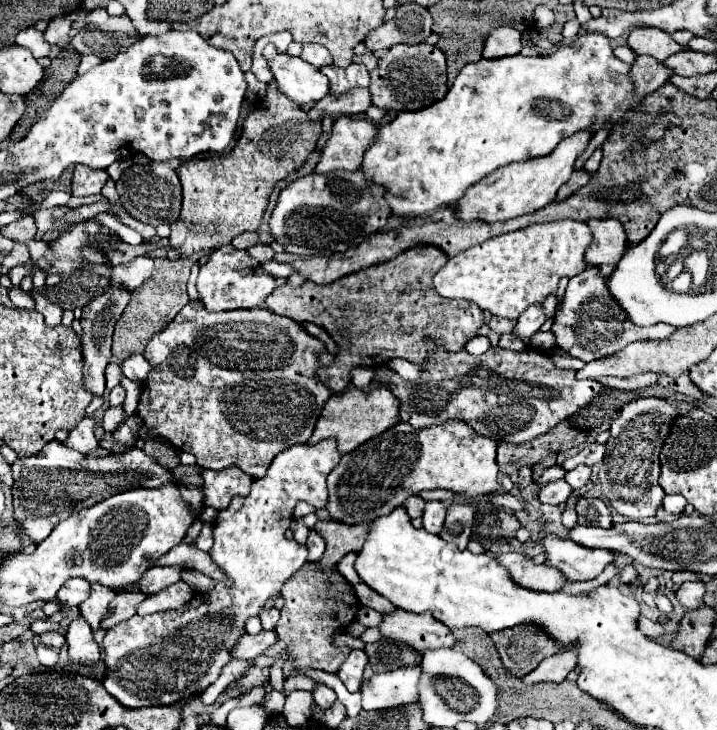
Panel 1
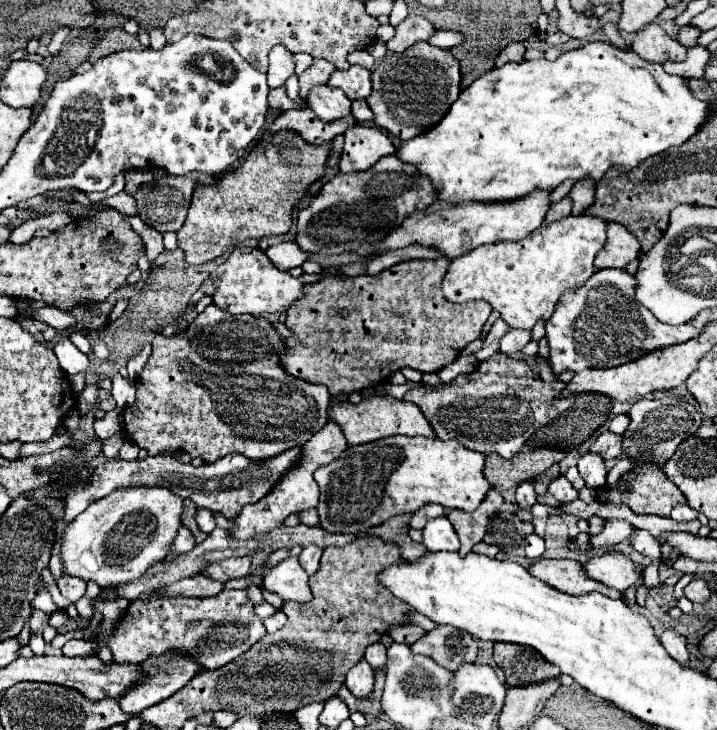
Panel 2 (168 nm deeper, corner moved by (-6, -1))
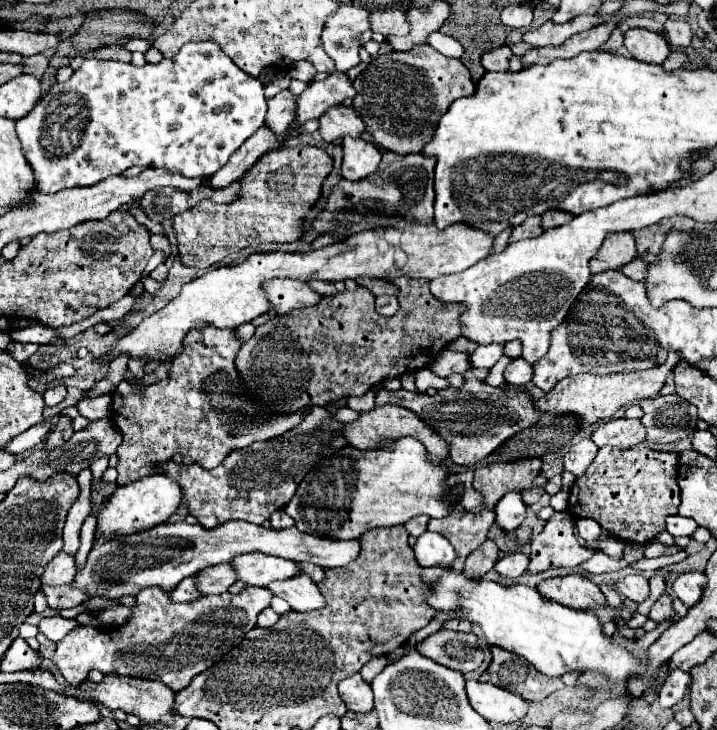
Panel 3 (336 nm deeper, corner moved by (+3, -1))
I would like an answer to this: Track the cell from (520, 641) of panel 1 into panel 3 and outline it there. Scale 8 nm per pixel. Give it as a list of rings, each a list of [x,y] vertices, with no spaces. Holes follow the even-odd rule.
[[[500,648],[490,650],[492,664],[480,676],[480,682],[490,682],[494,686],[510,690],[530,702],[542,702],[552,692],[564,688],[564,682],[560,678],[540,674],[530,662],[524,662],[524,658],[520,658],[518,654],[510,654]]]

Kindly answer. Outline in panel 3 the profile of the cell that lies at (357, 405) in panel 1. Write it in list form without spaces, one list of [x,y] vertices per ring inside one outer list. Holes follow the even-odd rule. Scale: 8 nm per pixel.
[[[386,404],[386,406],[378,406],[378,408],[370,410],[370,412],[362,412],[356,422],[352,422],[344,428],[344,436],[348,438],[348,442],[354,448],[360,448],[360,450],[374,450],[374,448],[380,448],[380,444],[386,440],[398,440],[404,436],[414,436],[426,446],[426,454],[428,454],[428,458],[432,458],[432,462],[448,460],[448,452],[450,452],[444,438],[440,438],[426,422],[416,418],[416,414],[412,414],[410,410],[396,406],[396,404]]]

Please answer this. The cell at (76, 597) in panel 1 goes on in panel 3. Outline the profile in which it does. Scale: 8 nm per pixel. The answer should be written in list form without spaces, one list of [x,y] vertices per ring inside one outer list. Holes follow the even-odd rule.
[[[60,552],[60,554],[56,554],[56,558],[52,558],[52,562],[46,566],[46,570],[44,570],[44,574],[42,574],[42,584],[52,584],[52,586],[70,584],[70,582],[74,580],[74,574],[76,574],[74,554]]]

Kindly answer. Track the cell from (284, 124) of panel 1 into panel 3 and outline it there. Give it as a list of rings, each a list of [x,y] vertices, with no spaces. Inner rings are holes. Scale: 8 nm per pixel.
[[[316,146],[280,148],[266,152],[242,182],[242,196],[232,204],[202,200],[192,210],[176,216],[180,260],[188,268],[208,270],[232,252],[256,248],[264,242],[296,242],[302,236],[302,222],[322,194],[322,184],[332,172],[332,158]]]

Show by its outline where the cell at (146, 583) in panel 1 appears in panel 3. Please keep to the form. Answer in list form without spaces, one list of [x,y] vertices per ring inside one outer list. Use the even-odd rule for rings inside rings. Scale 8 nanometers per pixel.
[[[260,552],[240,554],[232,558],[232,566],[236,568],[238,578],[244,584],[256,584],[256,586],[268,586],[274,580],[288,580],[296,574],[302,574],[298,562]]]

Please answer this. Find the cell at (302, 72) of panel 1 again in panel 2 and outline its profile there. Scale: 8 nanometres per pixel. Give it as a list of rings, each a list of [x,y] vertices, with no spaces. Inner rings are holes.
[[[317,84],[313,86],[313,92],[309,92],[307,108],[313,110],[321,120],[333,122],[349,114],[351,100],[337,88],[331,88],[327,84]]]

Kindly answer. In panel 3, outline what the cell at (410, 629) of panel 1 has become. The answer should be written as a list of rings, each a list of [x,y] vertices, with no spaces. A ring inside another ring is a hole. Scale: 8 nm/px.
[[[440,630],[428,636],[416,650],[436,664],[444,664],[450,670],[458,670],[462,674],[476,670],[482,660],[482,648],[478,646],[476,634],[464,634],[454,630]]]

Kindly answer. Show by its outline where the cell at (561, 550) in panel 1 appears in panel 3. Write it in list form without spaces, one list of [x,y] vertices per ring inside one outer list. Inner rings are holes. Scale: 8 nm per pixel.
[[[630,574],[622,580],[618,580],[616,588],[630,600],[634,602],[644,602],[650,596],[650,588],[648,588],[648,580],[642,574]]]

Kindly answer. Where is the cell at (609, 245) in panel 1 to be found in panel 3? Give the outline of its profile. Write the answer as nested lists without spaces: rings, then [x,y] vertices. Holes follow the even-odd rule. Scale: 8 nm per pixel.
[[[630,232],[622,234],[610,234],[606,236],[604,244],[600,246],[594,260],[590,260],[592,274],[600,274],[606,270],[620,270],[628,262],[632,262],[638,256],[634,236]]]

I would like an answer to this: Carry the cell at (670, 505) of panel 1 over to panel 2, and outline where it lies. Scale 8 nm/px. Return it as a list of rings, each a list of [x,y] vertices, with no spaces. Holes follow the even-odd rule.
[[[681,504],[681,506],[675,506],[671,510],[671,518],[677,520],[677,522],[689,522],[689,520],[695,520],[697,518],[697,510],[689,508],[687,504]]]

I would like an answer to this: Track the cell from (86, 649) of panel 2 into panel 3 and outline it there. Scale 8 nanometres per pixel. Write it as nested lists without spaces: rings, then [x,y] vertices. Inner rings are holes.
[[[246,586],[240,594],[212,594],[202,596],[196,602],[184,602],[174,604],[168,600],[168,594],[164,594],[160,588],[144,588],[136,596],[138,606],[132,610],[134,618],[124,626],[114,626],[108,630],[92,628],[92,626],[80,626],[66,634],[58,644],[56,652],[52,656],[52,662],[56,666],[56,672],[70,684],[80,686],[88,678],[90,670],[100,670],[102,674],[118,674],[118,676],[132,676],[132,678],[146,678],[146,680],[160,680],[170,690],[180,692],[184,690],[194,676],[208,670],[212,664],[216,664],[224,654],[228,654],[234,646],[242,642],[248,630],[256,626],[256,616],[270,606],[270,600],[274,594],[268,588],[260,586]]]

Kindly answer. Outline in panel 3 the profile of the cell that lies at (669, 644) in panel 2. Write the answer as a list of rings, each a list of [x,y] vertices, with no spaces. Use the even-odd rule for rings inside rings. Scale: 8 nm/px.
[[[672,670],[670,676],[664,680],[660,694],[658,694],[658,702],[662,708],[674,708],[676,704],[682,702],[682,698],[686,696],[686,688],[690,684],[690,674],[682,672],[682,670]]]

